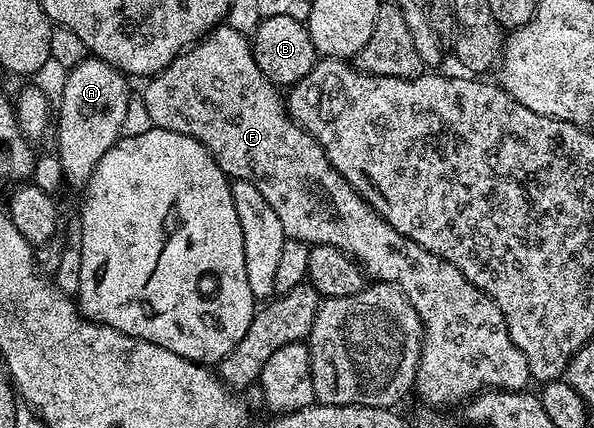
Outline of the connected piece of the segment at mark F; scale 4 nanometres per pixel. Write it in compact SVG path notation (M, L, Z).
M227 22L221 23L145 84L148 85L142 99L153 128L174 130L194 138L215 158L229 178L248 180L258 186L258 194L262 194L262 198L270 202L274 214L278 214L287 239L300 240L309 246L334 246L352 257L373 281L395 284L403 292L424 327L414 392L424 399L425 405L444 410L449 406L459 406L485 390L518 392L529 387L526 354L514 346L506 330L502 310L498 310L492 299L470 283L457 268L450 266L450 262L398 234L398 230L386 223L356 193L356 189L350 187L346 178L334 170L320 143L292 119L281 89L270 83L262 70L258 70L249 37L231 28Z

